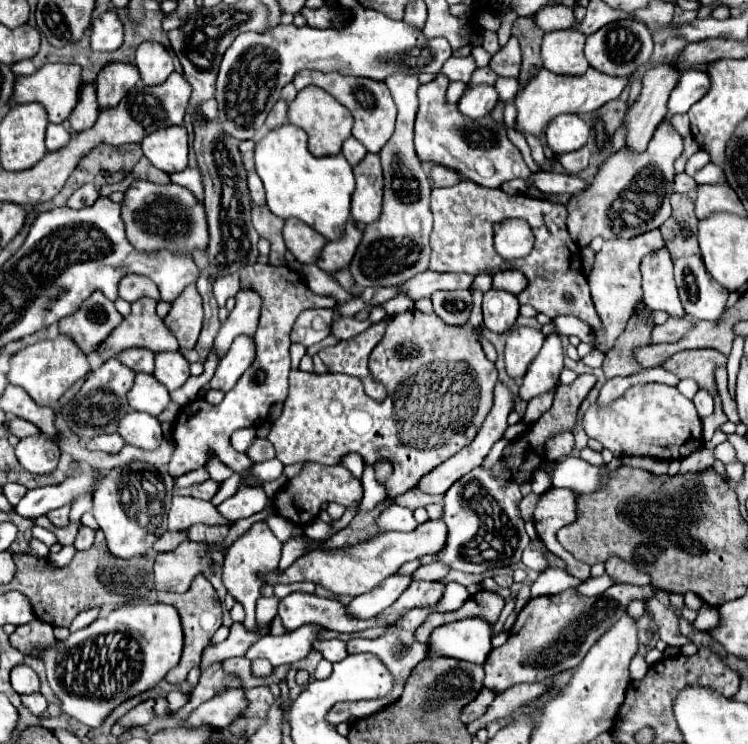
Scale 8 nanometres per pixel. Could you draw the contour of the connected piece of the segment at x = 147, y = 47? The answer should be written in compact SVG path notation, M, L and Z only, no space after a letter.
M144 41L136 51L136 67L146 85L160 85L174 71L174 63L164 45Z

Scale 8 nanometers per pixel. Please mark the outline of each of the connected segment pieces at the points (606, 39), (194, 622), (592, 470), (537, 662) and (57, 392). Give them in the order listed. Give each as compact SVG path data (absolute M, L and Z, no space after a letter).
M622 19L622 21L610 23L610 25L604 25L594 35L590 35L586 39L586 45L584 45L584 55L594 69L598 69L602 73L608 73L608 75L628 77L638 67L648 63L648 59L652 55L652 47L654 47L652 35L650 35L650 31L644 23Z
M196 575L194 581L192 581L192 587L186 593L182 593L182 595L160 591L158 593L158 601L176 607L178 609L178 615L182 619L182 629L184 629L184 651L182 651L182 659L180 659L178 667L170 669L168 675L166 675L166 681L170 685L176 685L176 683L182 683L186 679L186 675L188 675L188 671L192 667L198 667L200 665L200 655L202 655L204 647L210 643L210 639L216 633L216 629L222 625L222 607L218 603L218 597L216 597L214 587L210 585L210 581L204 575Z
M564 457L552 467L552 487L568 487L576 493L592 493L606 481L600 467L586 463L580 457Z
M618 583L596 597L584 597L576 591L576 587L570 587L556 595L530 599L518 613L518 619L508 633L508 641L502 647L492 649L484 661L484 687L502 693L516 683L538 683L566 669L574 669L598 637L602 637L602 633L606 633L618 617L622 617L630 599L648 601L652 595L650 585L638 587Z
M58 335L56 339L42 339L34 345L20 349L10 359L8 383L22 387L38 405L50 405L58 401L66 389L70 389L78 379L82 379L90 371L90 363L86 355L78 349L78 345L68 335Z

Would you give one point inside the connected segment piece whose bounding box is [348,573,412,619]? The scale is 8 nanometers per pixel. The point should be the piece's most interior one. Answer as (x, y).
(370, 604)

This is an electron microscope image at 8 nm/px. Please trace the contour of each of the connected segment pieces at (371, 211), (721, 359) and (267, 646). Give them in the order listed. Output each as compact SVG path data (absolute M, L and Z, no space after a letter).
M368 153L356 167L356 191L352 195L352 217L360 225L378 219L382 207L382 169L380 157Z
M692 349L692 351L680 351L674 357L670 357L662 367L678 375L680 379L692 377L698 381L698 385L714 395L716 381L714 381L714 367L726 365L726 357L718 353L716 349Z
M304 625L296 631L290 631L282 637L276 635L266 635L260 637L248 651L246 657L252 659L268 659L274 667L278 665L292 665L294 661L304 659L310 649L312 649L312 641L316 639L316 629L320 629L318 625Z

